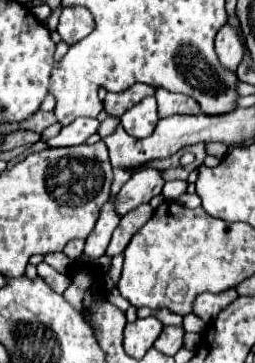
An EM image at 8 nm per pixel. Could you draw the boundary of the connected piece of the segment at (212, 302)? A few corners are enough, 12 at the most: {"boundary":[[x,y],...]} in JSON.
{"boundary":[[236,290],[200,294],[192,312],[212,324],[238,298]]}

